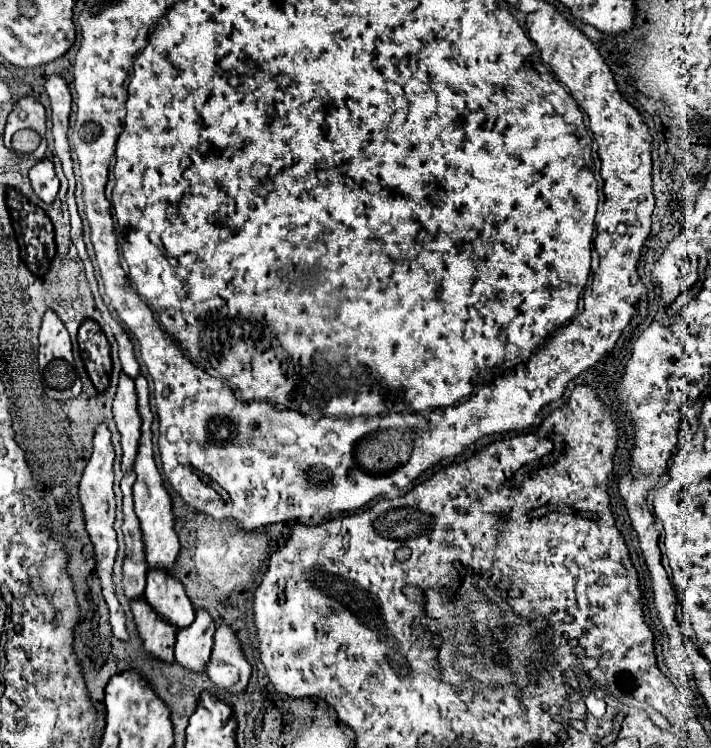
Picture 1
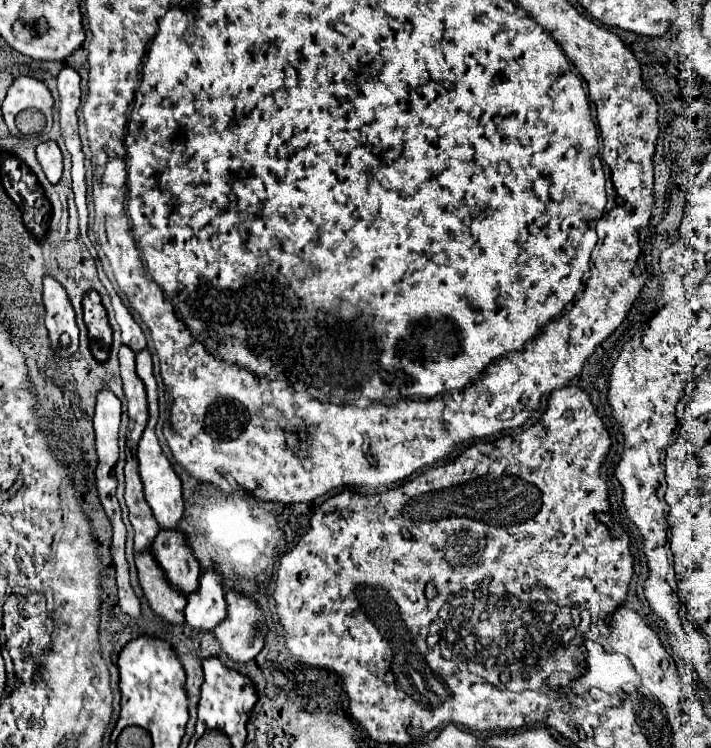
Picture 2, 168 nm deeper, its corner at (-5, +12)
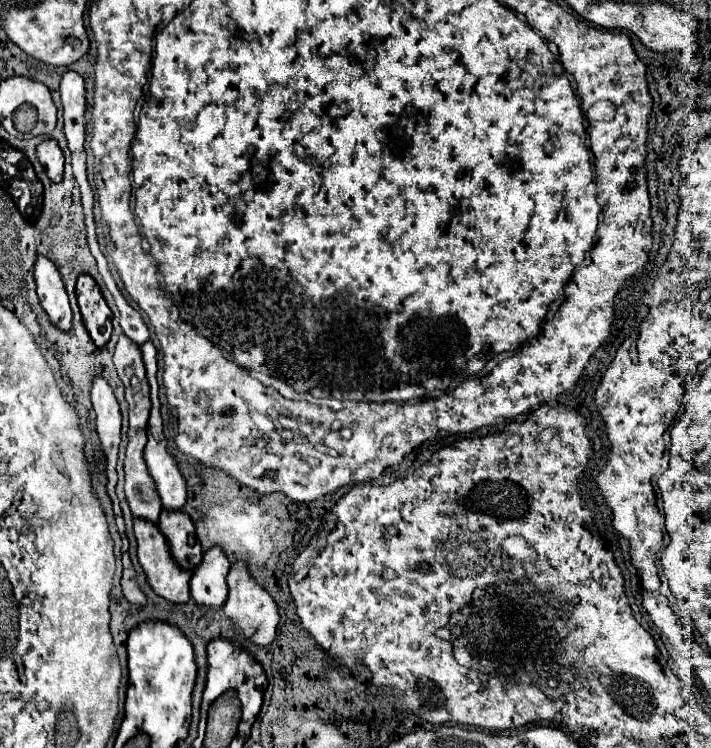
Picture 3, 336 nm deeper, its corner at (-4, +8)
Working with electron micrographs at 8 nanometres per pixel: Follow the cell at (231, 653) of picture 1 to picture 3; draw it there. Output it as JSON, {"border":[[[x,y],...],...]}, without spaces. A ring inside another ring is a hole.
{"border":[[[231,564],[231,570],[229,570],[229,576],[227,576],[227,584],[229,584],[229,594],[227,594],[227,600],[225,600],[225,606],[223,606],[223,612],[243,630],[243,634],[255,642],[255,644],[261,644],[261,646],[267,646],[275,640],[275,632],[277,632],[277,624],[281,620],[279,616],[279,606],[277,602],[273,600],[273,596],[261,586],[255,582],[255,578],[251,576],[247,564]]]}

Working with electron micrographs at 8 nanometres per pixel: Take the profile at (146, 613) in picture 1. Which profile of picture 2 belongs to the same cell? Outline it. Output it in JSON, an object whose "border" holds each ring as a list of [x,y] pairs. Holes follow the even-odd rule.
{"border":[[[150,552],[136,554],[136,568],[138,568],[138,582],[144,590],[144,596],[156,616],[162,620],[168,620],[170,624],[184,624],[184,606],[186,596],[182,592],[172,590],[170,584],[166,584],[164,574],[160,572],[160,566],[156,560],[152,560]]]}

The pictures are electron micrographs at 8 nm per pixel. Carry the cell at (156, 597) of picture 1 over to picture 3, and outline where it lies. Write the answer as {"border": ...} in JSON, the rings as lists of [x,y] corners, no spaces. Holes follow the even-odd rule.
{"border":[[[179,510],[179,512],[161,512],[159,516],[159,528],[169,540],[171,554],[177,560],[177,564],[185,570],[195,570],[201,562],[203,550],[195,536],[195,526],[191,518]]]}

